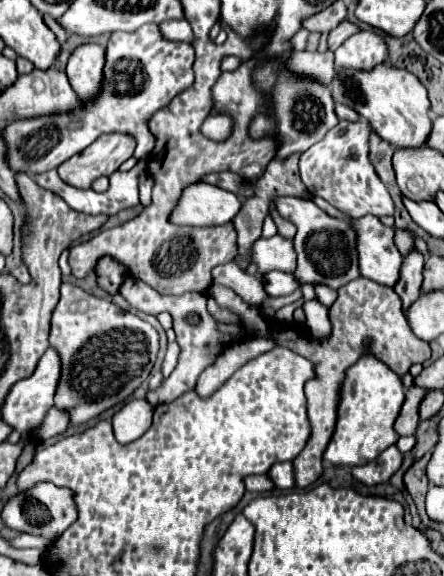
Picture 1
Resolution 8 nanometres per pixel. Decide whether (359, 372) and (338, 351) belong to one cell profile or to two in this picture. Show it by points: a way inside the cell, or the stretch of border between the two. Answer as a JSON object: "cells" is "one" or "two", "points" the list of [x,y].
{"cells":"two","points":[[339,391],[345,377],[345,372],[349,369],[349,366],[355,364],[361,357],[364,350],[364,341],[366,340]]}

